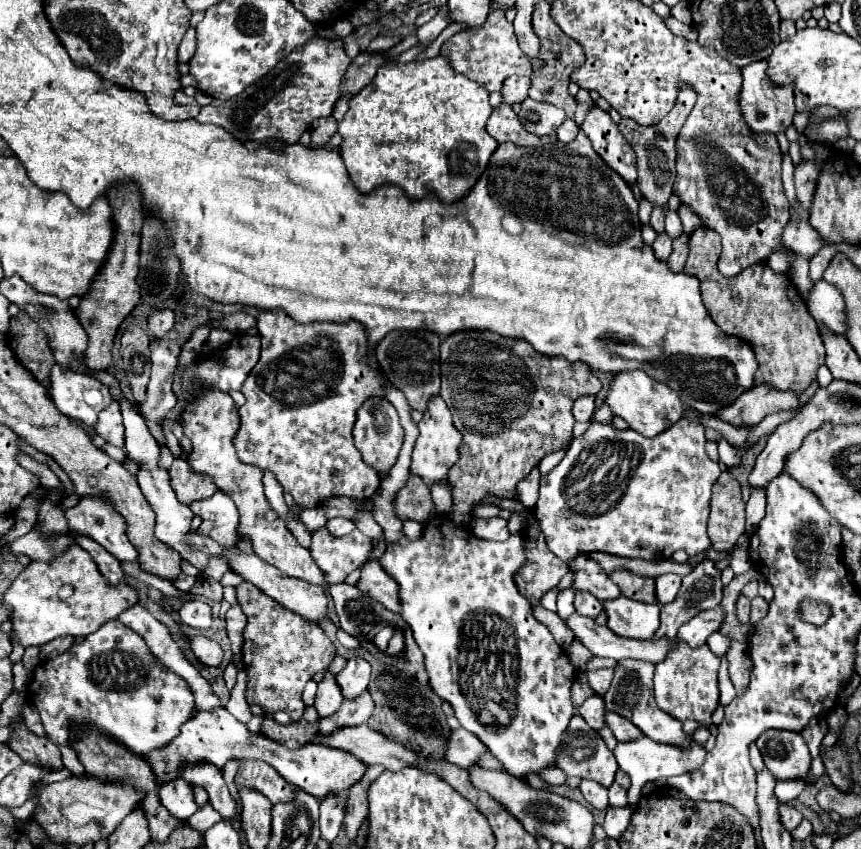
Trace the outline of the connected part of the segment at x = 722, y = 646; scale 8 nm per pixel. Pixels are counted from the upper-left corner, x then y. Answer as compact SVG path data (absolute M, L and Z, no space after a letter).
M715 632L709 640L707 640L707 646L717 654L717 658L723 658L731 646L731 640L719 632Z

